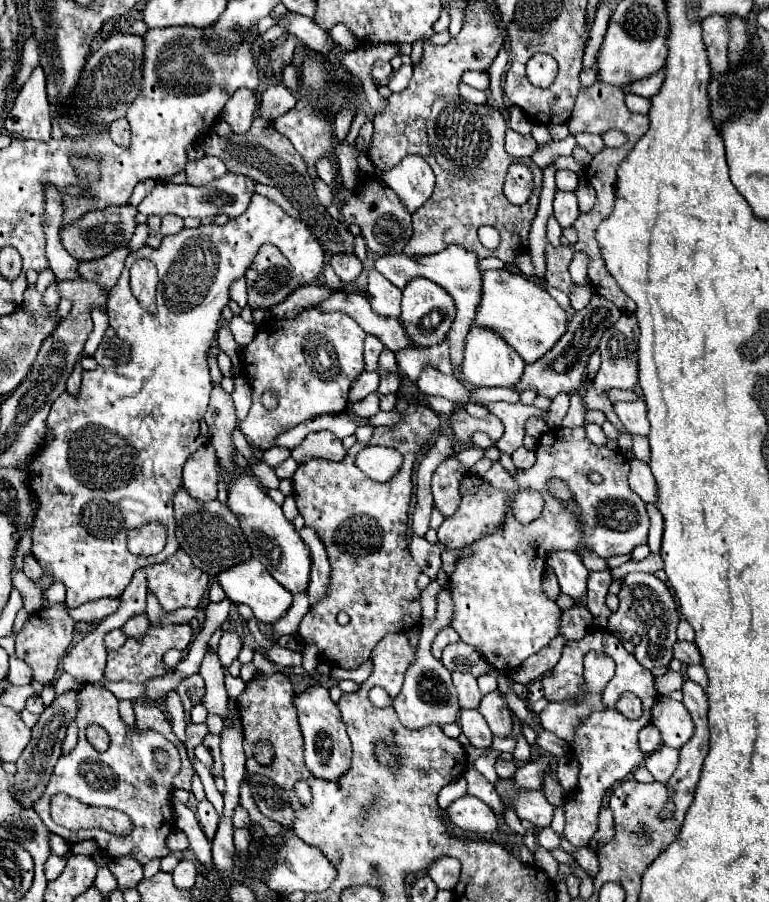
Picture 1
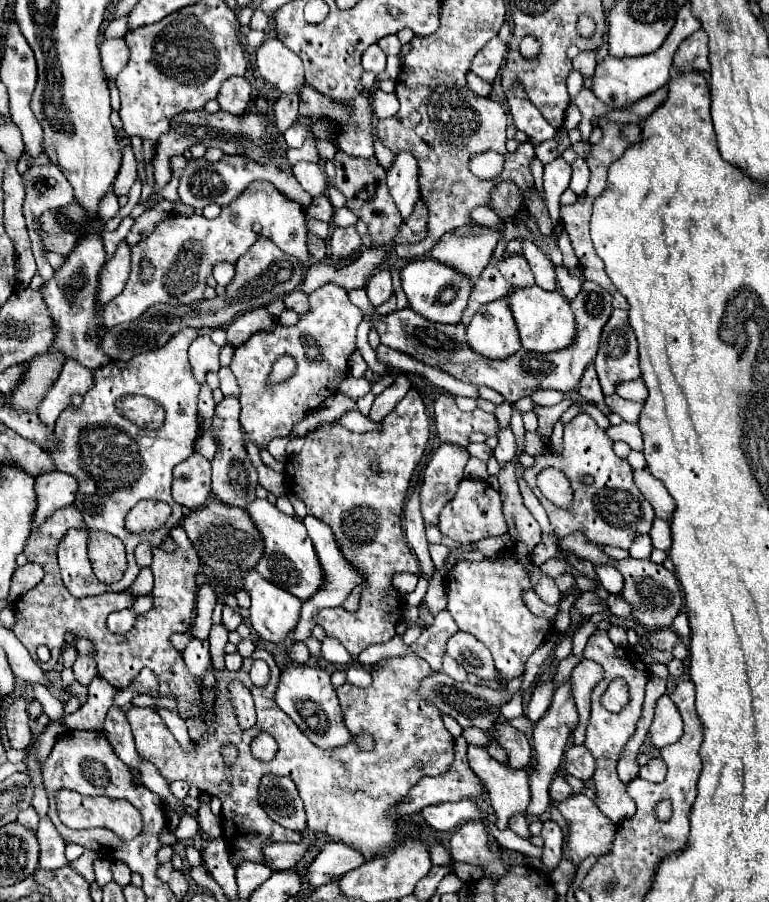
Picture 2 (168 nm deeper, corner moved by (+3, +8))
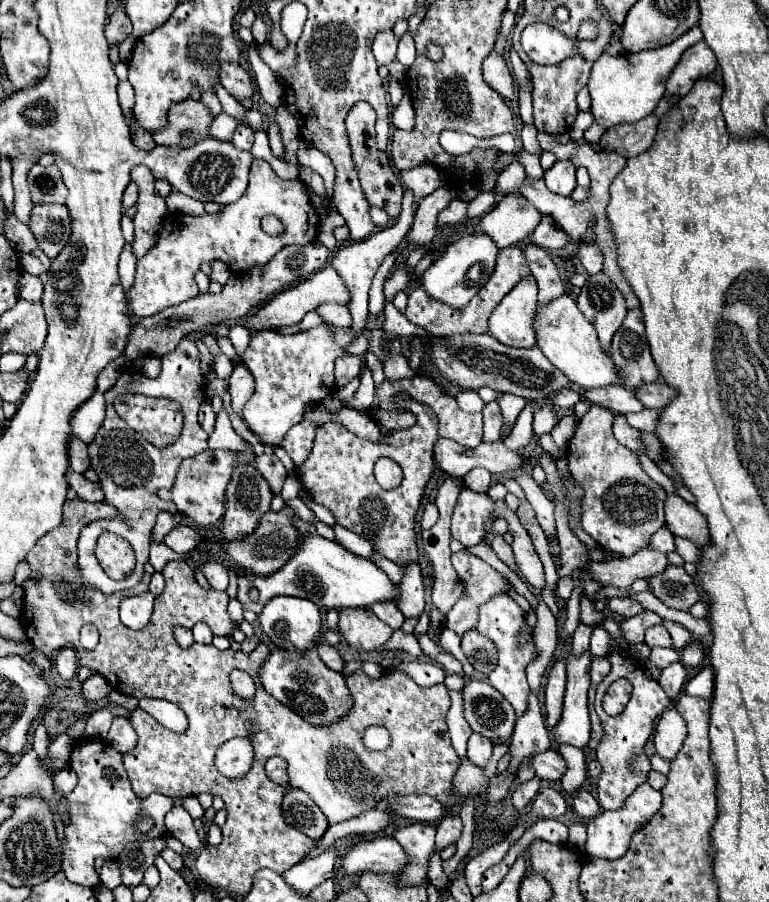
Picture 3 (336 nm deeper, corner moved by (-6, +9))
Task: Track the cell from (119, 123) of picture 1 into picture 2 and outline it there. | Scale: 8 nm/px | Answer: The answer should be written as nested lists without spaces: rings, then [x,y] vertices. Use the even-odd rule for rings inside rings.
[[[117,135],[117,139],[119,139],[121,151],[123,151],[123,163],[121,163],[121,171],[119,171],[119,175],[117,175],[117,179],[115,179],[115,185],[113,185],[113,193],[115,193],[117,197],[121,197],[121,195],[127,195],[127,193],[129,193],[131,185],[133,185],[135,179],[137,179],[137,173],[135,173],[137,161],[135,161],[133,151],[123,143],[123,139],[121,139],[119,135]]]

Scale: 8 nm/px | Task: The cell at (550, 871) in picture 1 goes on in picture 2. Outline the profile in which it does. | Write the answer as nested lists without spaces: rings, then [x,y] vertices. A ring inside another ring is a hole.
[[[513,815],[511,819],[509,819],[509,829],[511,831],[515,831],[519,837],[525,837],[525,839],[529,839],[531,837],[531,833],[529,833],[529,829],[527,829],[527,819],[525,819],[525,815]]]

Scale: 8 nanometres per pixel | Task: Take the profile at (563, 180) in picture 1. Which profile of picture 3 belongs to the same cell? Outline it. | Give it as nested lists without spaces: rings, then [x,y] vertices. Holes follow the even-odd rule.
[[[558,160],[550,170],[546,170],[544,182],[552,192],[560,196],[570,196],[570,192],[576,188],[576,166],[570,160]]]

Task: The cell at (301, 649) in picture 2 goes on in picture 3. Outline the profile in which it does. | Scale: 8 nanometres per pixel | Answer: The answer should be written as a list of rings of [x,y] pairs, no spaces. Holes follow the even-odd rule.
[[[326,642],[318,644],[318,656],[320,656],[320,660],[322,660],[328,668],[332,668],[332,670],[336,670],[336,672],[342,672],[344,660],[342,660],[342,656],[338,654],[338,650],[336,650],[334,646],[328,646]]]

